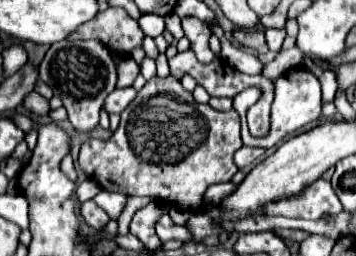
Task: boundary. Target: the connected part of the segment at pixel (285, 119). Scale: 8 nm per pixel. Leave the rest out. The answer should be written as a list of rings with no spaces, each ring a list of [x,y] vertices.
[[[294,67],[294,69],[288,69],[286,73],[282,73],[280,77],[274,79],[274,100],[271,106],[271,123],[270,123],[270,135],[262,137],[262,139],[256,139],[248,133],[248,127],[246,127],[246,109],[242,105],[242,93],[238,93],[234,97],[234,109],[236,113],[240,115],[240,121],[242,121],[242,143],[248,145],[248,147],[274,147],[276,143],[280,143],[286,135],[298,131],[300,127],[308,125],[310,121],[316,121],[320,117],[320,81],[314,73],[310,73],[308,69],[304,67]]]

